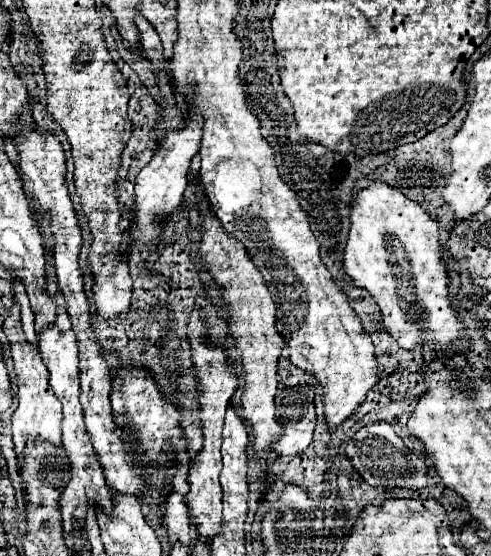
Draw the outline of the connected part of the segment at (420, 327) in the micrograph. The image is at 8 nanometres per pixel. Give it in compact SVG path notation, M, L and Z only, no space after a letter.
M374 182L372 186L358 192L350 210L350 236L344 252L344 270L358 288L364 288L374 302L380 306L384 326L390 336L396 338L402 350L414 350L416 346L426 344L438 360L448 362L456 354L464 356L464 350L458 350L456 340L464 338L466 324L458 318L454 304L450 300L450 272L442 264L442 246L438 242L438 222L434 222L416 202L408 200L398 188L392 188L384 182Z

